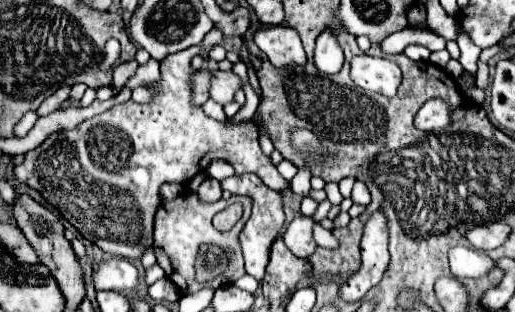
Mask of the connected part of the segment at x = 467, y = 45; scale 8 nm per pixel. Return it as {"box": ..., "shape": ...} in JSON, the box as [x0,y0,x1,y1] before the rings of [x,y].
{"box":[455,17,481,71],"shape":[[[455,17],[455,25],[457,25],[457,45],[461,49],[461,59],[459,61],[465,67],[465,71],[477,71],[477,61],[479,61],[481,49],[475,47],[475,43],[471,43],[467,31],[463,31],[457,17]]]}

